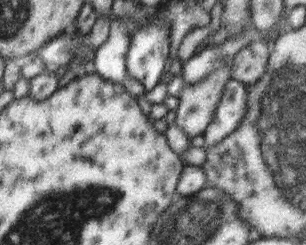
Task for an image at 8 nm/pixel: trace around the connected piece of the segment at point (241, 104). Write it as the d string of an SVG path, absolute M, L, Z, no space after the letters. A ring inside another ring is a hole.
M232 79L226 82L226 86L222 88L222 96L217 102L214 119L201 136L205 148L219 143L239 125L245 115L246 92L248 92L246 84Z

